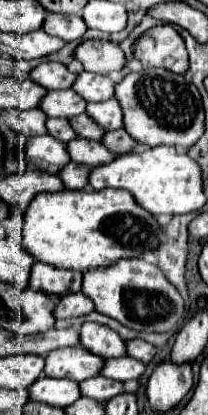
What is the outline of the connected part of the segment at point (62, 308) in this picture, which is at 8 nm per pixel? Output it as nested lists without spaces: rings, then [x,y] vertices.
[[[76,292],[76,294],[60,296],[60,300],[54,306],[52,314],[56,318],[74,318],[74,316],[84,316],[84,314],[88,314],[92,310],[94,310],[92,300],[88,300],[82,292]]]

